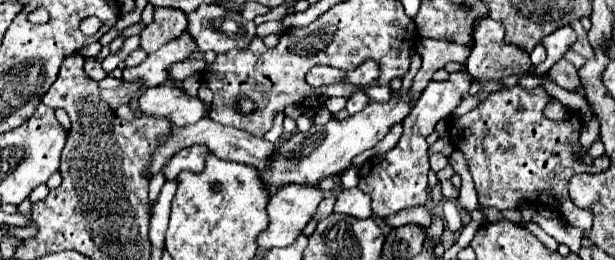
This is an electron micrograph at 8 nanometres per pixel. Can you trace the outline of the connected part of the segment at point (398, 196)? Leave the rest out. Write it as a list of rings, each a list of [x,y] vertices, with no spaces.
[[[461,65],[461,71],[451,73],[447,81],[429,81],[417,105],[403,119],[403,135],[399,143],[385,155],[371,157],[361,165],[357,187],[371,197],[371,207],[377,217],[385,217],[389,213],[415,207],[415,205],[425,205],[427,173],[429,173],[429,155],[427,155],[429,145],[425,143],[425,137],[433,133],[439,119],[449,117],[459,107],[463,97],[469,95],[469,89],[471,89],[471,75],[467,75],[465,65]]]

